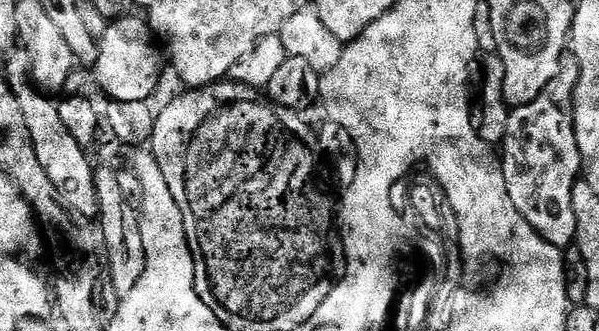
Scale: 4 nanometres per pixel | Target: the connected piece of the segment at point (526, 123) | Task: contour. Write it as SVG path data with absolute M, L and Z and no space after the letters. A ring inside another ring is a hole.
M572 56L561 59L561 71L531 100L531 104L512 107L507 120L507 136L501 141L499 157L501 171L507 180L507 196L511 196L511 204L519 208L523 220L531 224L537 233L543 236L553 246L558 248L572 247L577 237L577 225L575 224L575 207L571 205L571 196L575 184L582 177L581 153L579 152L579 140L575 136L575 120L573 119L573 97L579 80L579 68Z

